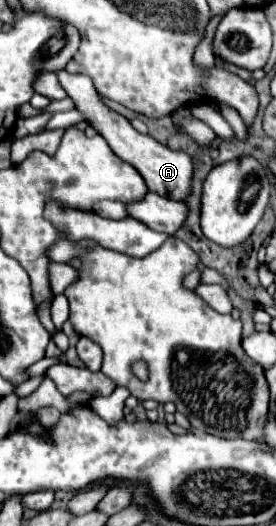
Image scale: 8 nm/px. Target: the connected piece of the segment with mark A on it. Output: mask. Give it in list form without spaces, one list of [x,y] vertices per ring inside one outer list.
[[[57,70],[57,78],[59,78],[59,84],[65,88],[67,96],[73,100],[75,110],[79,110],[85,116],[87,124],[91,128],[95,128],[95,132],[105,138],[109,148],[121,160],[129,162],[143,176],[149,192],[155,192],[165,198],[173,198],[173,200],[183,200],[189,194],[191,176],[193,176],[193,160],[185,152],[175,152],[169,146],[161,146],[151,136],[139,134],[125,116],[117,114],[115,110],[111,110],[107,104],[101,102],[99,94],[93,86],[93,80],[89,76],[69,74],[67,70]]]

